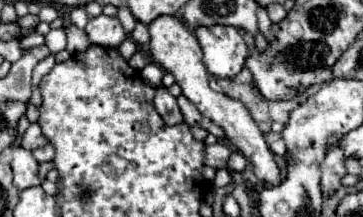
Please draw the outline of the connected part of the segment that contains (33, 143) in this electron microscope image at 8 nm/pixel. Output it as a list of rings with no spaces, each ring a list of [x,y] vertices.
[[[32,123],[32,125],[28,127],[28,131],[18,139],[18,145],[22,145],[24,149],[30,149],[30,151],[32,151],[34,147],[40,147],[42,143],[48,143],[48,141],[46,141],[46,137],[42,135],[38,123]]]

